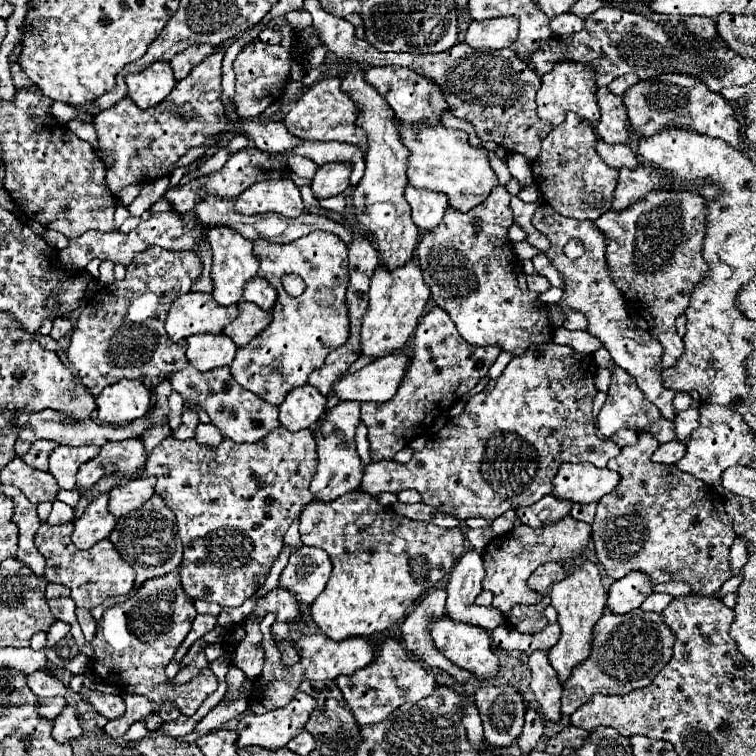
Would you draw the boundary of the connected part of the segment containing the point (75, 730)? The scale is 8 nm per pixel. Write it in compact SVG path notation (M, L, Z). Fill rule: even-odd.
M66 705L62 715L54 721L54 729L52 729L52 737L58 743L68 743L72 739L82 737L82 727L78 723L78 715L74 711L72 705Z

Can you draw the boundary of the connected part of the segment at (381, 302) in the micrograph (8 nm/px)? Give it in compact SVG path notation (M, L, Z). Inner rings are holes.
M414 259L404 263L402 267L388 269L384 265L378 265L378 269L372 275L370 283L370 305L366 311L366 317L362 319L362 353L372 357L384 357L390 355L408 341L408 337L414 333L424 305L430 299L430 287L424 283L420 265Z

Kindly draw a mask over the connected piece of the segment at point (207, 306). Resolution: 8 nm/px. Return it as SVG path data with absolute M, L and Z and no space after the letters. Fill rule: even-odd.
M186 293L178 297L166 317L166 331L172 341L186 339L194 333L218 333L238 315L238 305L218 305L212 293Z

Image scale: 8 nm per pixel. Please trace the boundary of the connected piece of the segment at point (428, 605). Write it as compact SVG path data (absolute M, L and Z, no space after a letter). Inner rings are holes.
M432 589L418 605L416 609L404 619L400 631L402 631L402 643L408 653L422 659L424 667L428 669L442 669L456 677L458 681L468 681L470 675L462 673L462 669L454 669L450 661L446 661L438 649L434 649L430 627L432 623L445 612L446 593L442 589Z

